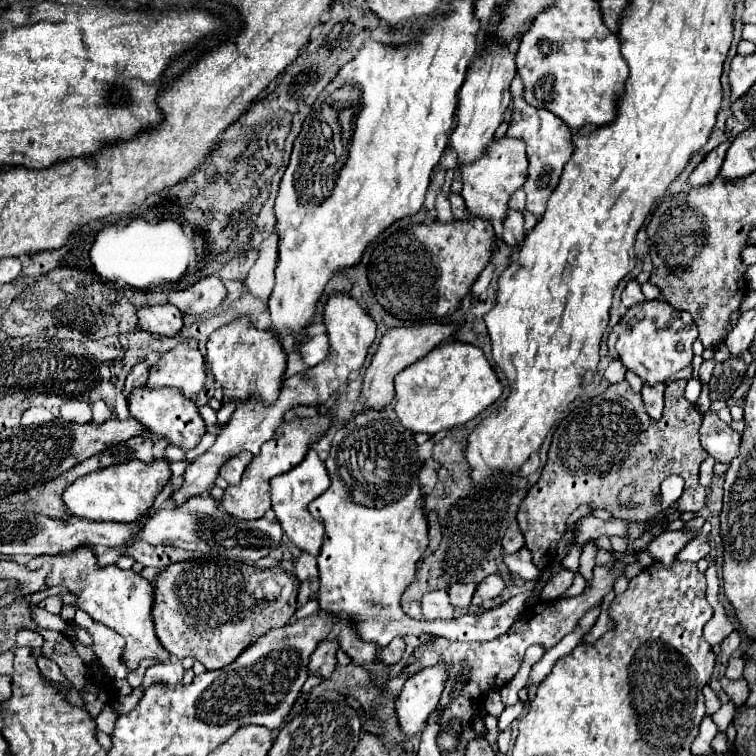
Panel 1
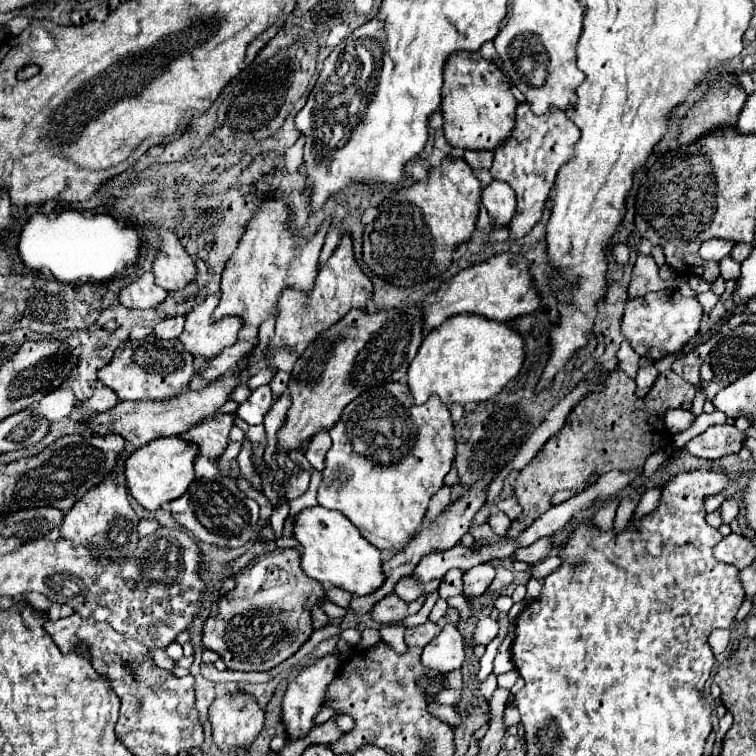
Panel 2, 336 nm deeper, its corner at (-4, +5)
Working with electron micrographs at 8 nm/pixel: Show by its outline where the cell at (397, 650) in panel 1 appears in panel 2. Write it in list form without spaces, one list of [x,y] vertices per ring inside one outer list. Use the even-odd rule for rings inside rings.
[[[430,621],[424,623],[424,625],[408,627],[408,629],[406,629],[406,645],[424,647],[424,645],[428,645],[428,641],[432,641],[438,633],[440,633],[440,625],[438,625],[438,623],[430,623]]]

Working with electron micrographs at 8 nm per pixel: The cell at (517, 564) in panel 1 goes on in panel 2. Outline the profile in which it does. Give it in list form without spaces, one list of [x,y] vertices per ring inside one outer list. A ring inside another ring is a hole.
[[[494,511],[494,513],[488,517],[488,525],[492,527],[492,531],[494,531],[498,537],[504,537],[504,535],[506,535],[506,529],[510,527],[510,519],[508,519],[502,511]]]

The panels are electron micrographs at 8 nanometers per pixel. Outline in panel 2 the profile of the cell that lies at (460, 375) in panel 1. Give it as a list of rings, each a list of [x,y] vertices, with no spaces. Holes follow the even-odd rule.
[[[464,313],[464,315],[450,317],[450,321],[444,321],[444,325],[440,325],[438,329],[430,331],[424,337],[414,361],[410,363],[408,385],[412,389],[416,405],[422,405],[424,401],[428,401],[430,395],[438,395],[444,403],[460,403],[460,405],[466,405],[470,401],[482,403],[498,395],[504,389],[504,385],[520,373],[522,363],[524,363],[524,339],[516,329],[504,323],[484,319],[480,315]]]

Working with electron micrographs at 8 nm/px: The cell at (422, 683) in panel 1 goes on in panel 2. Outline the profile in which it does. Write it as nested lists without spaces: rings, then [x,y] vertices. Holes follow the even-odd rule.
[[[446,623],[434,641],[422,651],[422,663],[440,673],[460,669],[464,661],[464,639],[454,623]]]

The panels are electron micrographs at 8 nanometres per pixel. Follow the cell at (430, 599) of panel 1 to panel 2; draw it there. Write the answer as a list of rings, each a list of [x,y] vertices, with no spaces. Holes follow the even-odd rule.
[[[406,575],[396,583],[396,593],[400,597],[404,597],[404,601],[414,601],[420,595],[428,595],[432,591],[436,591],[440,585],[440,581],[428,581],[428,583],[418,583],[414,577]]]

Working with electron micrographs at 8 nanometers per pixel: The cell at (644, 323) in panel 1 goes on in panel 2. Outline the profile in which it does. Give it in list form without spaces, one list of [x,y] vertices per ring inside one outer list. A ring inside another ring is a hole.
[[[664,289],[656,293],[646,293],[644,297],[636,297],[626,303],[622,333],[640,357],[658,361],[664,357],[664,353],[680,349],[680,345],[684,345],[688,337],[694,337],[700,329],[700,321],[702,321],[702,305],[698,303],[696,297],[682,297],[678,289],[674,291]]]

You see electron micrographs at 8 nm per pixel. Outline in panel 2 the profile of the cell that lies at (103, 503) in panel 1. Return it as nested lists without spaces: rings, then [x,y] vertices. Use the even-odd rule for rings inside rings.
[[[160,437],[136,449],[126,459],[124,465],[124,475],[126,475],[126,485],[130,485],[130,495],[148,511],[156,511],[164,503],[182,497],[182,493],[196,477],[194,475],[196,455],[198,455],[198,447],[180,437]]]

